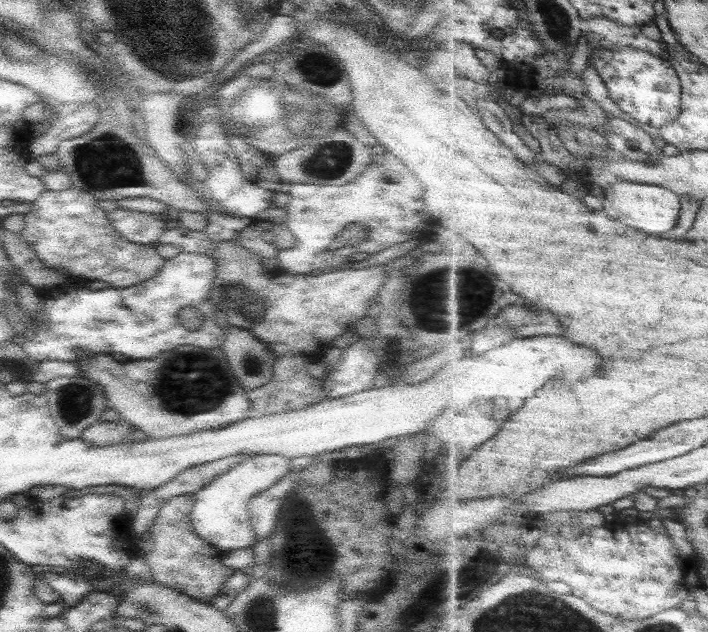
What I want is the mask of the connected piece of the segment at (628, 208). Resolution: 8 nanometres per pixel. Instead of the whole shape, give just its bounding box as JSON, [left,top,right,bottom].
[604,182,682,238]

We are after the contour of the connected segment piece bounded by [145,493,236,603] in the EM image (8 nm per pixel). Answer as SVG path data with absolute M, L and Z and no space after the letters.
M194 493L181 494L164 503L154 519L145 545L145 557L150 565L153 578L170 589L182 592L202 602L213 603L226 580L236 570L222 562L222 552L216 552L209 542L194 532L191 512L196 500Z

